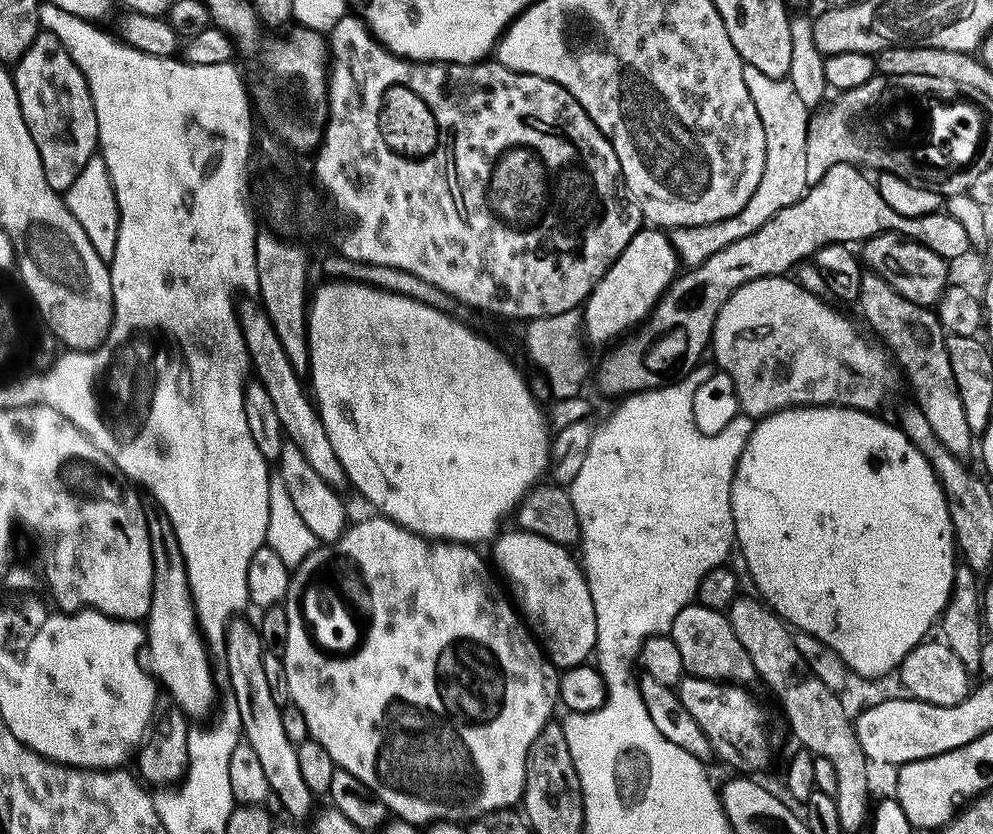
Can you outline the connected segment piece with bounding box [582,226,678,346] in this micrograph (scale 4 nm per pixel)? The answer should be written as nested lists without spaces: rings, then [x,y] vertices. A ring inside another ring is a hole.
[[[655,226],[641,227],[582,305],[582,332],[587,343],[611,345],[643,324],[677,275],[678,257],[667,235]]]

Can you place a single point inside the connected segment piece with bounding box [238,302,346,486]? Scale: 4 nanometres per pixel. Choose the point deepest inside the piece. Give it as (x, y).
(300, 419)

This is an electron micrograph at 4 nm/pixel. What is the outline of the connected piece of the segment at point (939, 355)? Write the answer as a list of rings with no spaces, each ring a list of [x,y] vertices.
[[[869,272],[864,273],[857,303],[869,326],[881,337],[878,338],[895,358],[903,379],[904,376],[908,379],[908,384],[916,395],[914,404],[922,410],[922,414],[926,414],[938,442],[942,442],[942,446],[946,446],[950,454],[967,457],[967,452],[974,448],[974,434],[962,410],[958,382],[954,382],[954,370],[950,370],[946,342],[948,334],[937,313],[933,309],[910,302],[881,276]]]

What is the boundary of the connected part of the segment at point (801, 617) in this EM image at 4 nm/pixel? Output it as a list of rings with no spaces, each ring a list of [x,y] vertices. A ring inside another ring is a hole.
[[[805,406],[805,407],[803,407],[803,408],[783,408],[783,410],[782,410],[782,411],[780,411],[780,412],[774,412],[774,413],[772,413],[772,415],[771,415],[771,417],[770,417],[770,419],[768,419],[768,418],[764,418],[764,419],[761,419],[761,420],[760,420],[760,421],[759,421],[759,423],[757,423],[757,424],[756,424],[756,425],[755,425],[755,427],[753,427],[753,430],[752,430],[752,433],[751,433],[751,434],[750,434],[750,438],[749,438],[749,439],[748,439],[748,441],[747,441],[747,442],[746,442],[746,446],[745,446],[745,447],[744,447],[744,452],[743,452],[743,453],[742,453],[742,454],[741,454],[741,455],[740,455],[740,461],[739,461],[739,462],[737,462],[737,463],[736,463],[736,476],[735,476],[735,478],[733,478],[733,480],[732,480],[732,517],[733,517],[733,518],[734,518],[734,522],[735,522],[735,535],[734,535],[734,540],[735,540],[735,543],[736,543],[736,544],[737,544],[737,545],[738,545],[738,546],[739,546],[739,543],[740,543],[740,552],[741,552],[741,554],[742,554],[742,555],[744,555],[744,564],[745,564],[745,566],[746,566],[746,567],[748,567],[748,572],[749,572],[749,574],[750,574],[750,575],[752,575],[752,580],[753,580],[753,582],[754,582],[754,583],[756,583],[756,588],[757,588],[757,590],[758,590],[758,591],[760,591],[760,592],[761,592],[761,594],[760,594],[760,593],[759,593],[759,595],[760,595],[760,596],[761,596],[761,597],[763,597],[763,599],[764,599],[764,600],[765,600],[765,601],[766,601],[766,603],[767,603],[767,605],[768,605],[768,607],[769,607],[769,608],[771,608],[771,609],[772,609],[772,610],[773,610],[773,611],[774,611],[774,612],[776,612],[776,614],[777,614],[777,615],[778,615],[778,616],[780,616],[780,618],[781,618],[781,619],[782,619],[782,620],[784,620],[784,621],[786,621],[786,622],[787,622],[787,623],[788,623],[788,624],[789,624],[789,625],[790,625],[790,626],[791,626],[791,627],[794,627],[794,628],[795,628],[795,626],[796,626],[796,627],[798,627],[798,628],[800,628],[800,629],[801,629],[801,630],[802,630],[802,632],[801,632],[801,633],[804,633],[804,634],[805,634],[805,635],[808,635],[808,636],[809,636],[809,637],[816,637],[816,638],[817,638],[817,639],[818,639],[818,640],[819,640],[819,641],[821,641],[821,643],[823,643],[823,644],[825,644],[825,645],[827,645],[827,646],[828,646],[828,647],[829,647],[829,648],[831,648],[831,649],[833,649],[833,651],[835,651],[835,652],[836,652],[836,653],[837,653],[837,654],[839,654],[839,656],[840,656],[840,658],[841,658],[841,659],[842,659],[842,661],[843,661],[843,662],[844,662],[844,664],[845,664],[845,667],[846,667],[846,668],[847,668],[847,669],[848,669],[848,670],[849,670],[849,671],[850,671],[850,672],[851,672],[851,673],[854,673],[854,674],[858,674],[858,675],[859,675],[859,676],[861,676],[861,677],[864,677],[864,678],[871,678],[871,679],[875,679],[875,678],[880,678],[880,677],[881,677],[881,676],[885,676],[885,675],[887,675],[887,674],[890,674],[890,673],[893,673],[893,672],[894,672],[894,671],[895,671],[895,670],[896,670],[896,669],[897,669],[897,668],[898,668],[898,667],[899,667],[899,664],[900,664],[900,663],[901,663],[901,661],[903,661],[903,659],[904,659],[904,658],[905,658],[905,656],[906,656],[906,655],[907,655],[907,653],[909,653],[909,651],[911,651],[911,649],[913,649],[913,648],[914,648],[914,647],[916,647],[916,646],[917,646],[917,645],[919,645],[919,644],[921,644],[921,643],[922,643],[922,641],[923,641],[923,640],[924,640],[924,639],[925,639],[925,638],[926,638],[926,637],[927,637],[927,636],[928,636],[928,635],[929,635],[929,634],[927,634],[927,632],[928,632],[928,630],[929,630],[929,629],[930,629],[930,628],[931,628],[931,627],[932,627],[932,626],[933,626],[933,624],[934,624],[934,622],[935,622],[935,624],[936,624],[936,623],[937,623],[937,622],[938,622],[938,621],[939,621],[939,618],[940,618],[940,617],[941,617],[941,615],[943,615],[943,613],[944,613],[944,609],[945,609],[945,608],[946,608],[946,605],[947,605],[947,604],[948,604],[948,601],[949,601],[949,600],[950,600],[950,598],[951,598],[951,593],[952,593],[952,590],[953,590],[953,586],[954,586],[954,574],[955,574],[955,572],[956,572],[956,570],[957,570],[957,567],[958,567],[958,560],[957,560],[957,557],[956,557],[956,543],[955,543],[955,532],[954,532],[954,530],[953,530],[953,526],[952,526],[952,520],[951,520],[951,519],[950,519],[950,518],[949,518],[949,514],[948,514],[948,500],[947,500],[947,499],[946,499],[946,498],[945,498],[945,494],[944,494],[944,488],[943,488],[943,487],[941,487],[941,485],[940,485],[940,482],[939,482],[939,480],[937,480],[937,479],[936,479],[936,475],[935,475],[935,474],[934,474],[934,472],[933,472],[933,468],[932,468],[932,467],[931,467],[931,466],[930,466],[930,465],[929,465],[929,463],[928,463],[928,462],[926,462],[926,458],[924,458],[924,457],[922,457],[922,452],[921,452],[921,451],[920,451],[920,450],[918,450],[918,448],[917,448],[917,447],[916,447],[916,446],[914,446],[914,445],[913,445],[913,444],[912,444],[912,443],[911,443],[911,442],[910,442],[910,438],[906,438],[906,434],[905,434],[905,433],[904,433],[904,431],[903,431],[903,430],[901,430],[901,429],[900,429],[900,427],[898,427],[898,426],[897,426],[897,425],[896,425],[896,424],[895,424],[895,423],[892,423],[892,424],[887,424],[887,422],[886,422],[886,421],[884,421],[884,420],[879,420],[879,418],[878,418],[878,417],[879,417],[879,415],[876,415],[876,414],[873,414],[873,413],[870,413],[870,412],[862,412],[862,411],[860,411],[860,409],[858,409],[858,408],[842,408],[842,407],[839,407],[839,406]],[[772,422],[774,422],[774,423],[776,423],[776,424],[816,424],[816,425],[814,425],[814,426],[813,426],[813,428],[812,428],[812,432],[803,432],[803,430],[802,430],[802,429],[800,429],[800,428],[796,428],[796,429],[794,429],[794,430],[793,430],[793,432],[784,432],[784,433],[782,433],[782,434],[781,434],[781,436],[780,436],[780,437],[778,437],[778,438],[777,438],[777,440],[776,440],[776,436],[775,436],[775,434],[774,434],[774,433],[772,433],[772,432],[768,432],[768,431],[770,431],[770,430],[771,430],[771,428],[772,428],[772,424],[771,424],[771,423],[772,423]],[[824,424],[836,424],[836,425],[834,425],[834,426],[833,426],[833,428],[832,428],[832,432],[831,432],[831,430],[830,430],[830,429],[828,429],[828,428],[827,428],[827,426],[826,426],[826,425],[824,425]]]

